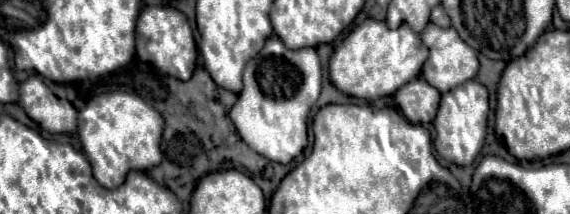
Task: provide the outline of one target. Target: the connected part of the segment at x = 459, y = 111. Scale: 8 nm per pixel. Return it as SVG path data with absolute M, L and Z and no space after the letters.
M471 79L459 87L455 87L455 91L443 93L437 117L433 121L435 131L437 131L435 141L433 141L435 151L443 159L447 159L455 165L471 165L485 141L487 115L489 115L489 97L487 97L485 85L481 85L479 81Z

